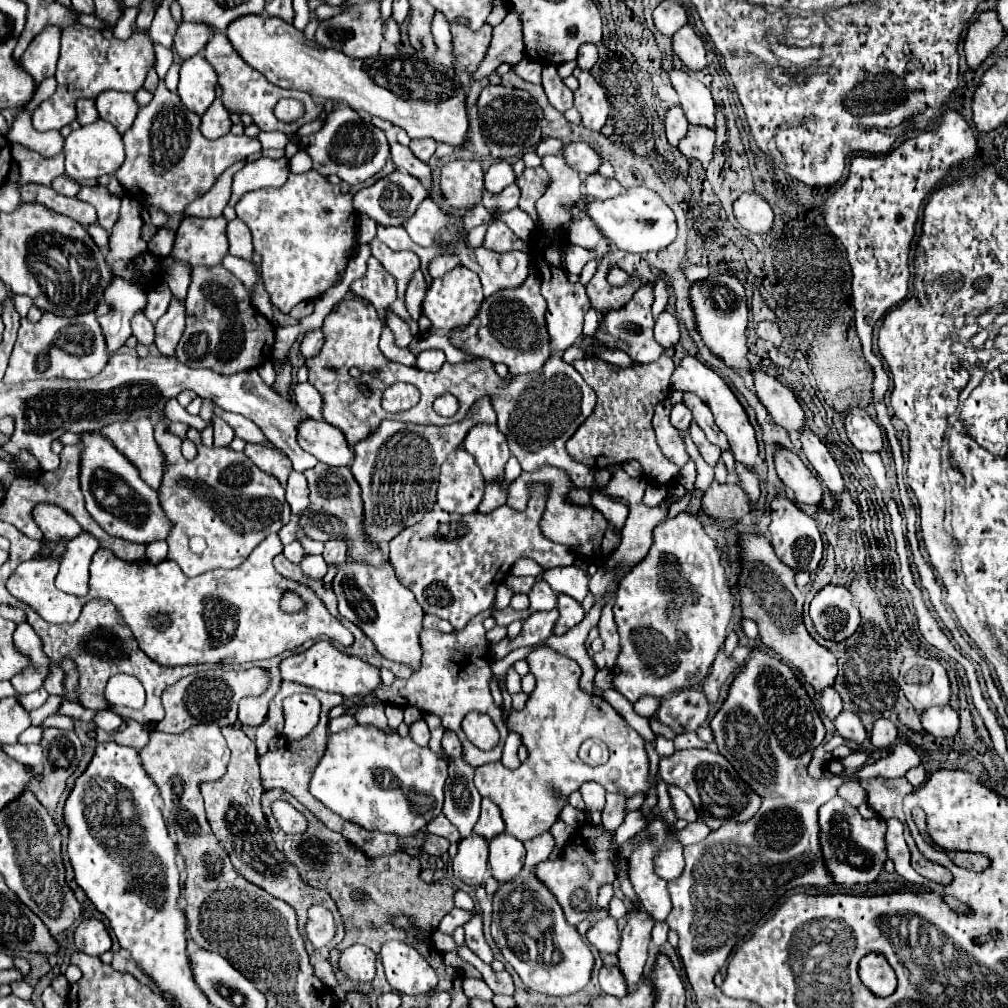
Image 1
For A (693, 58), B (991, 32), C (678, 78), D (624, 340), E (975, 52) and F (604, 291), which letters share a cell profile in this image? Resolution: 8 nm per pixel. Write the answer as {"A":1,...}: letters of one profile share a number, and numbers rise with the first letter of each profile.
{"A":1,"B":2,"C":3,"D":4,"E":2,"F":5}

